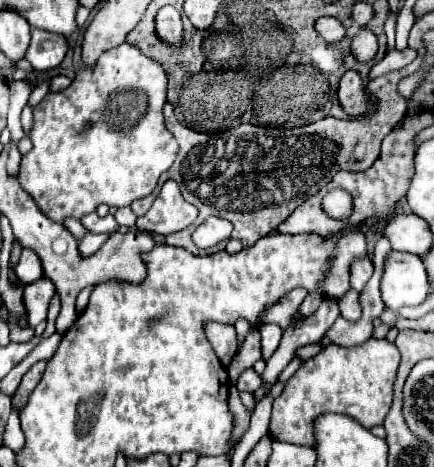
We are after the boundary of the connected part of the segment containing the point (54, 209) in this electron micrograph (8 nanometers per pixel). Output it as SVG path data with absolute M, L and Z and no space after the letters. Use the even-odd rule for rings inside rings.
M122 43L122 45L104 52L93 67L78 71L76 79L72 81L72 85L68 89L64 89L62 93L50 93L50 95L46 95L46 99L34 107L34 123L32 123L30 133L28 133L28 137L32 139L34 147L32 147L30 153L26 153L22 157L18 181L20 181L22 189L36 201L36 205L40 207L40 211L48 219L58 221L58 223L62 223L68 217L82 219L84 215L94 213L100 203L106 203L110 207L124 207L124 205L130 205L134 199L150 195L156 189L158 177L172 167L172 163L176 159L176 153L178 153L178 143L176 143L174 135L166 129L164 117L162 117L162 105L166 103L166 81L168 81L166 73L164 73L164 69L156 61L148 59L146 55L142 55L134 45Z

